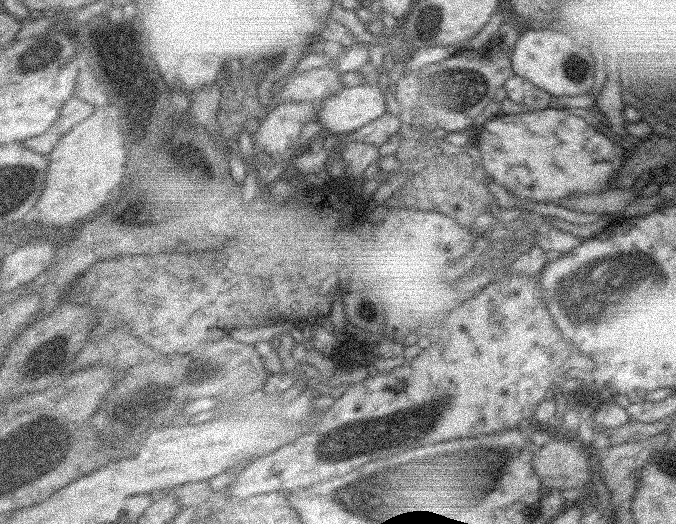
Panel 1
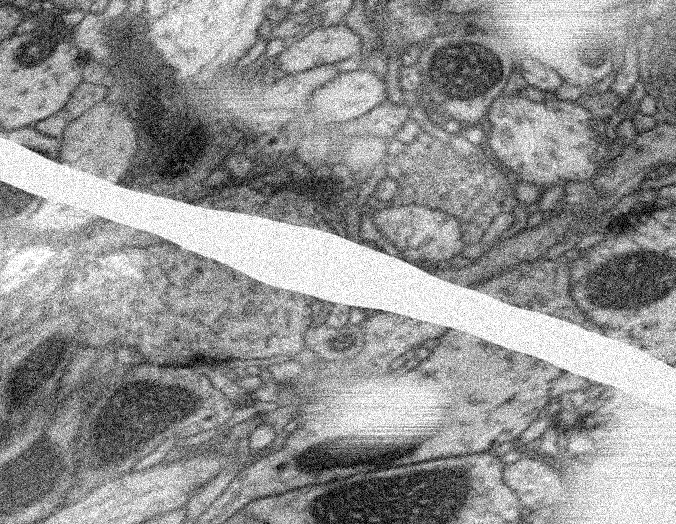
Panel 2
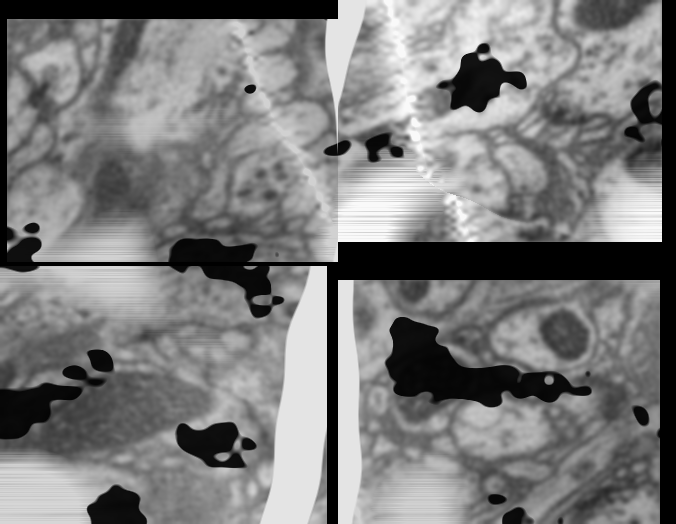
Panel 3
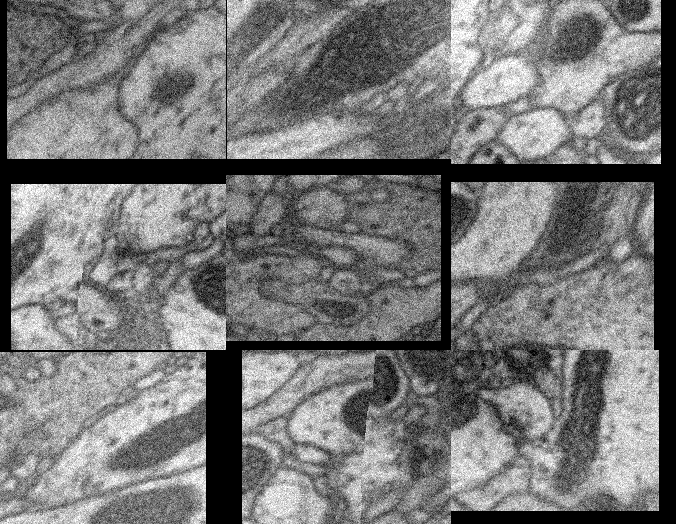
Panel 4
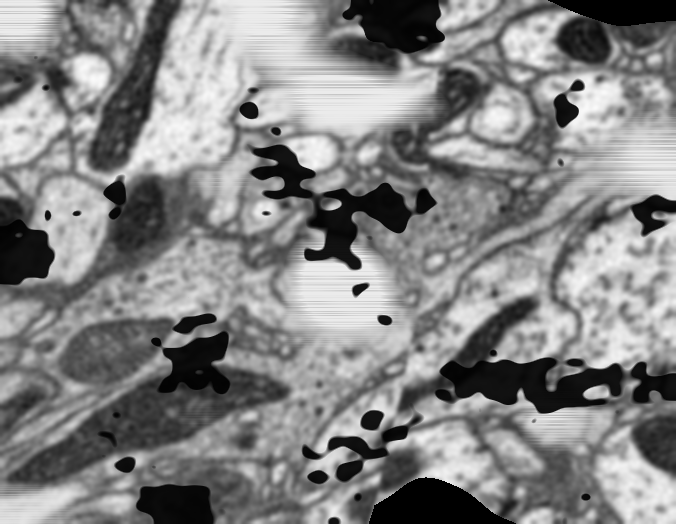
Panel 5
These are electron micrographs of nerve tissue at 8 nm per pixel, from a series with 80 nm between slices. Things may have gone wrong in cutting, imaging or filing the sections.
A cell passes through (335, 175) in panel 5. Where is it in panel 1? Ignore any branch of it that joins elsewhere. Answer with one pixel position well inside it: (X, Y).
(379, 133)

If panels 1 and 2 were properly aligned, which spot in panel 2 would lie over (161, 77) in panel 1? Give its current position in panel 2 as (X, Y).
(172, 59)

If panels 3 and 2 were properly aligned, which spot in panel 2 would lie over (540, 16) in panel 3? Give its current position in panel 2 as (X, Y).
(561, 291)

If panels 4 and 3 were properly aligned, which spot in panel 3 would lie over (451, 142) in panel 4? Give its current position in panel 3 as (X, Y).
(216, 156)

